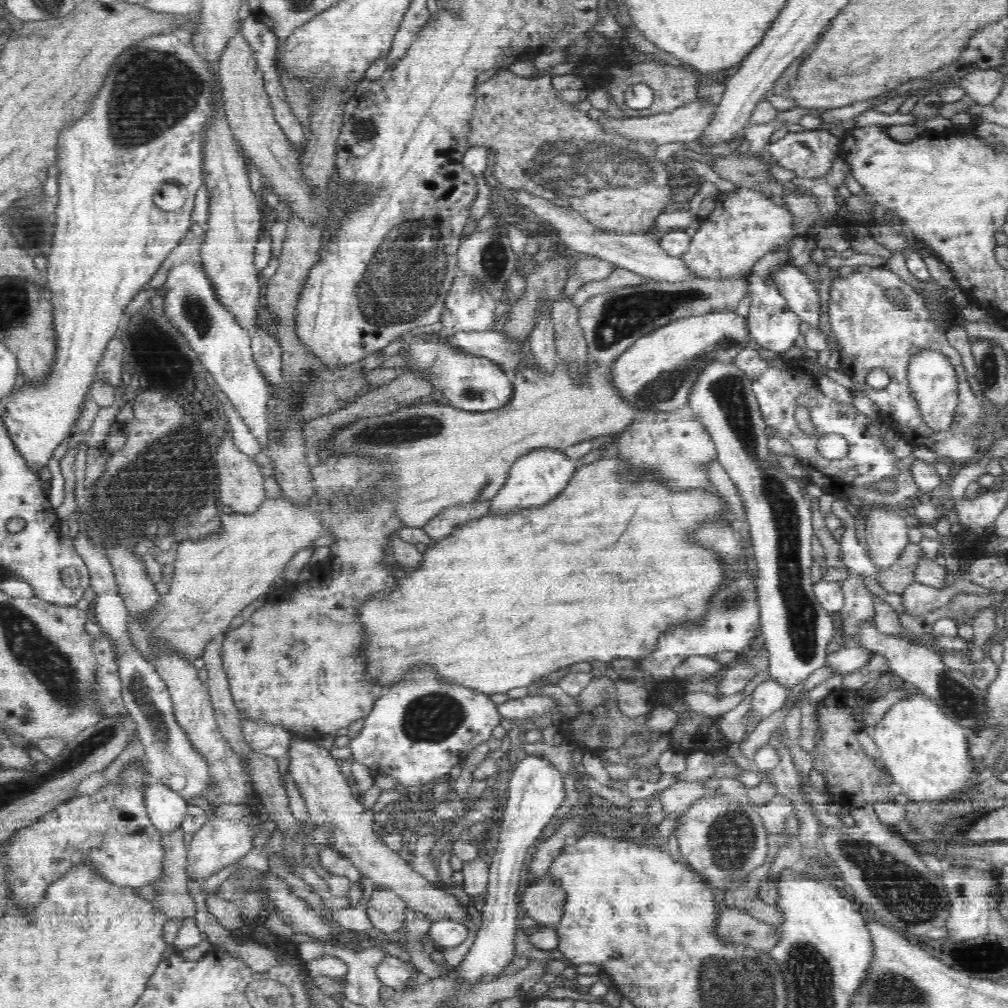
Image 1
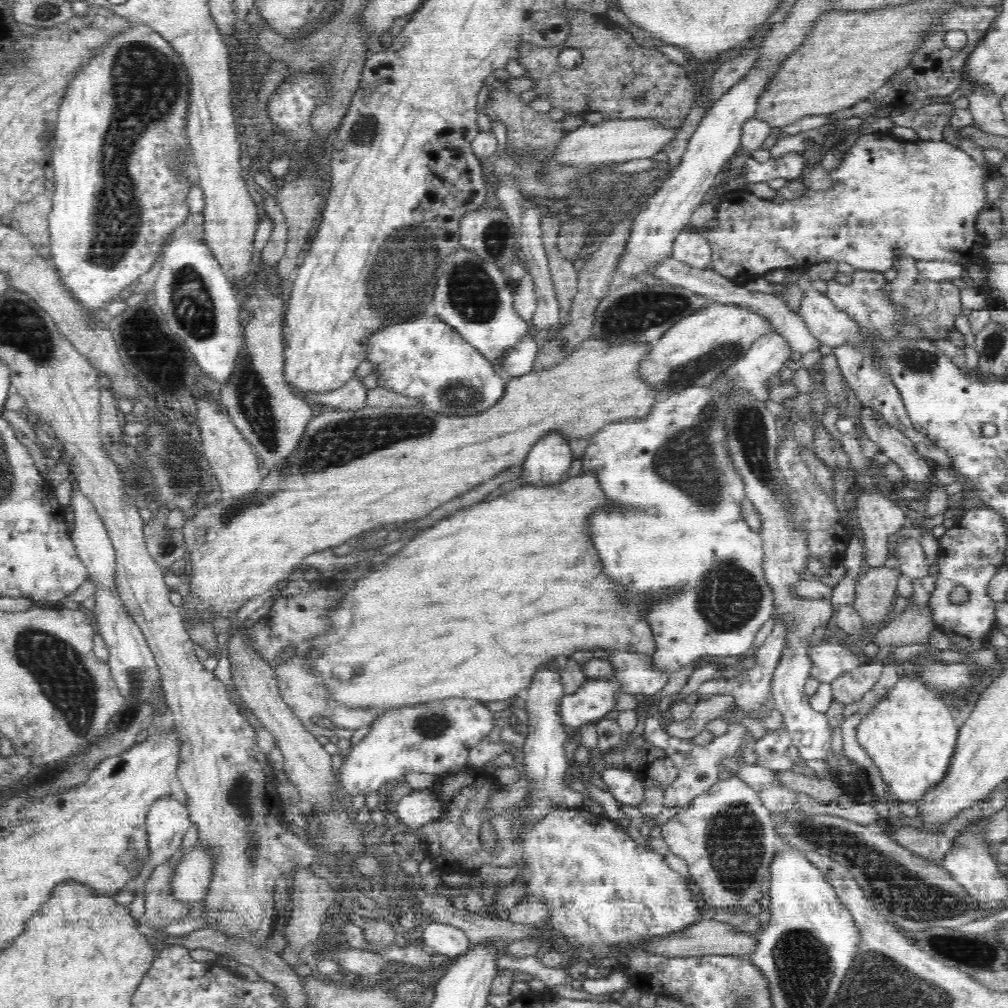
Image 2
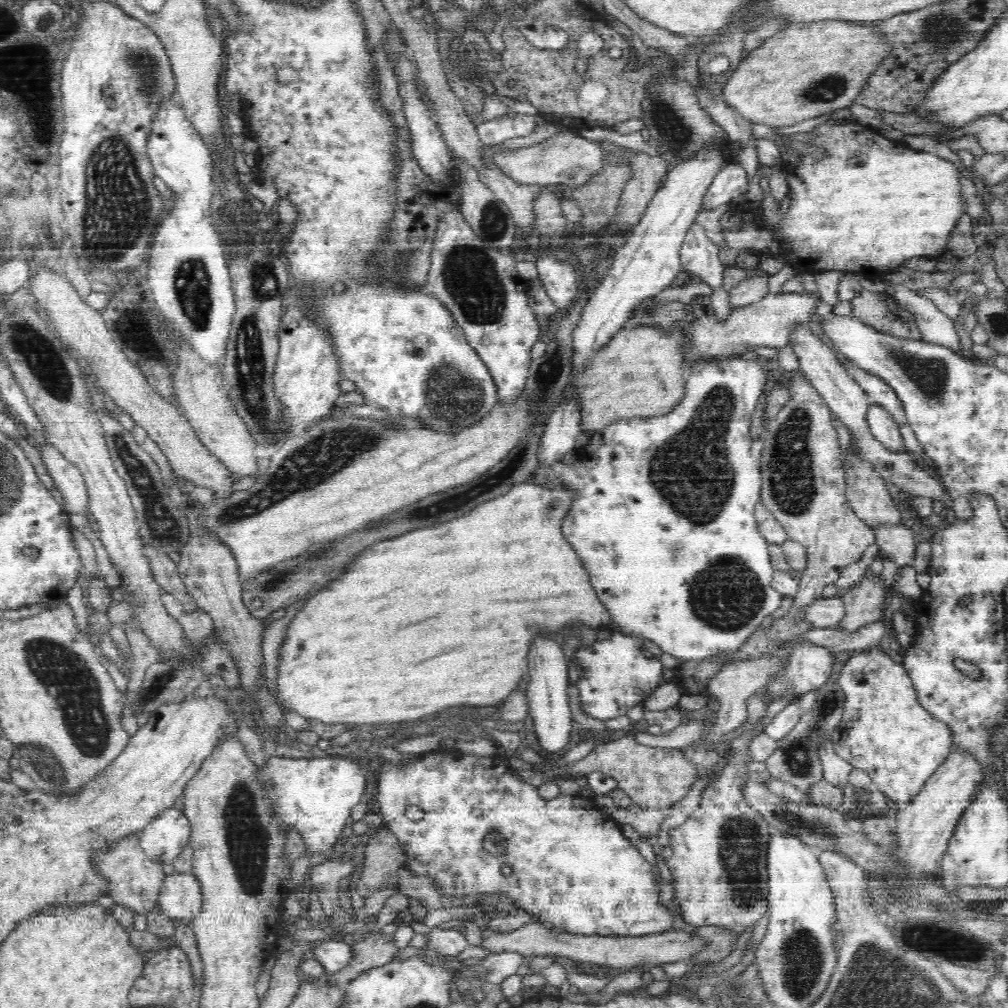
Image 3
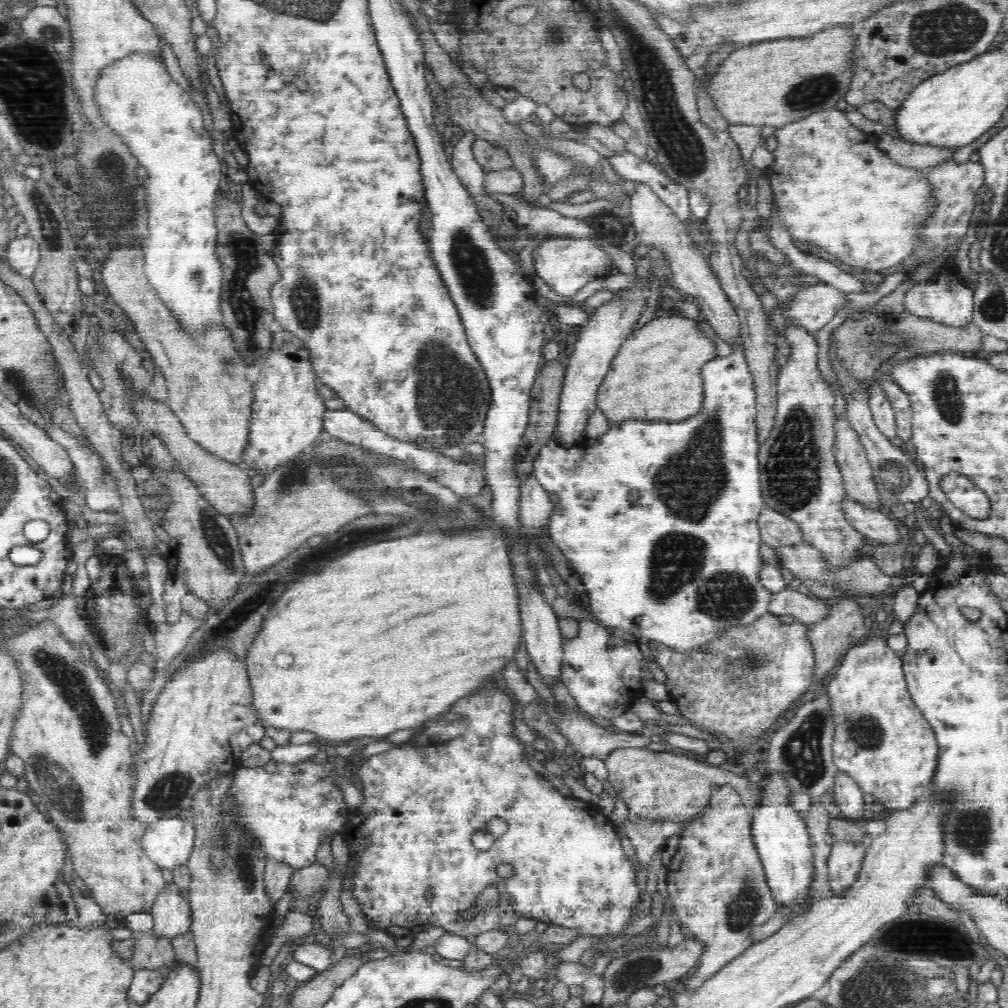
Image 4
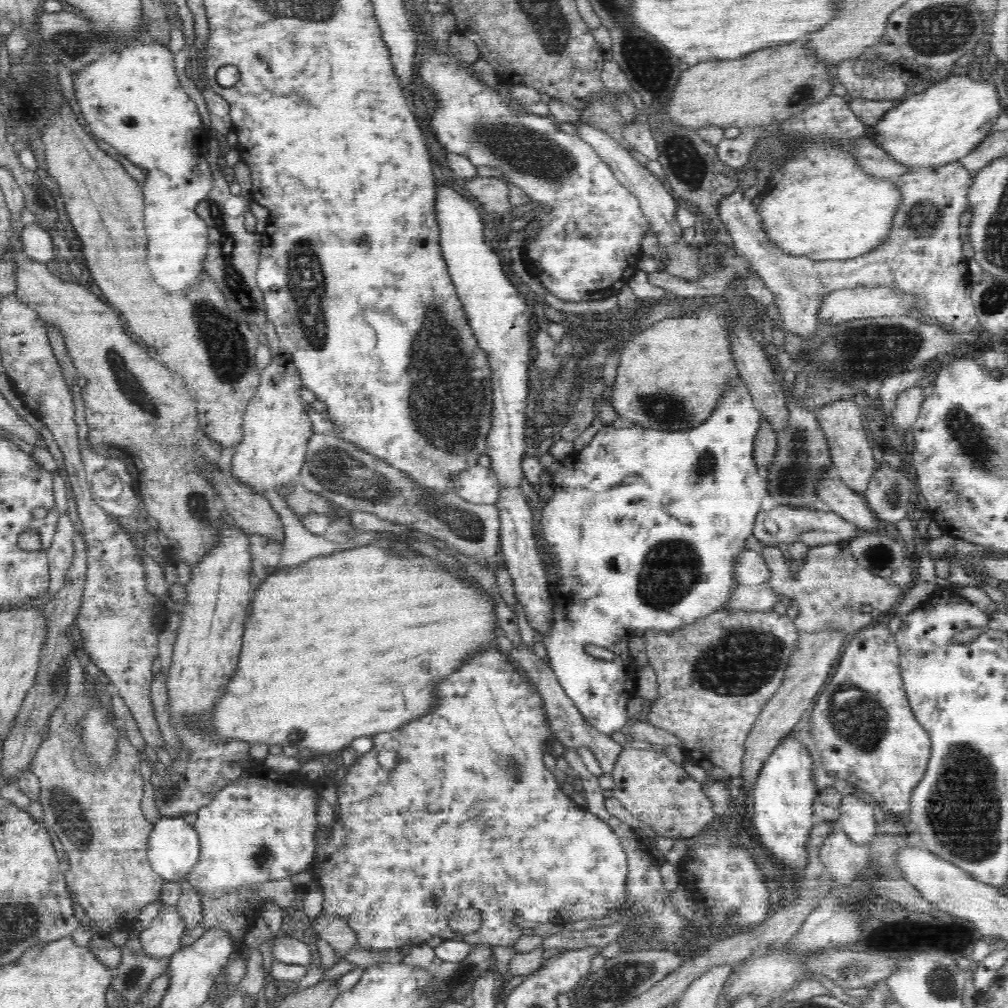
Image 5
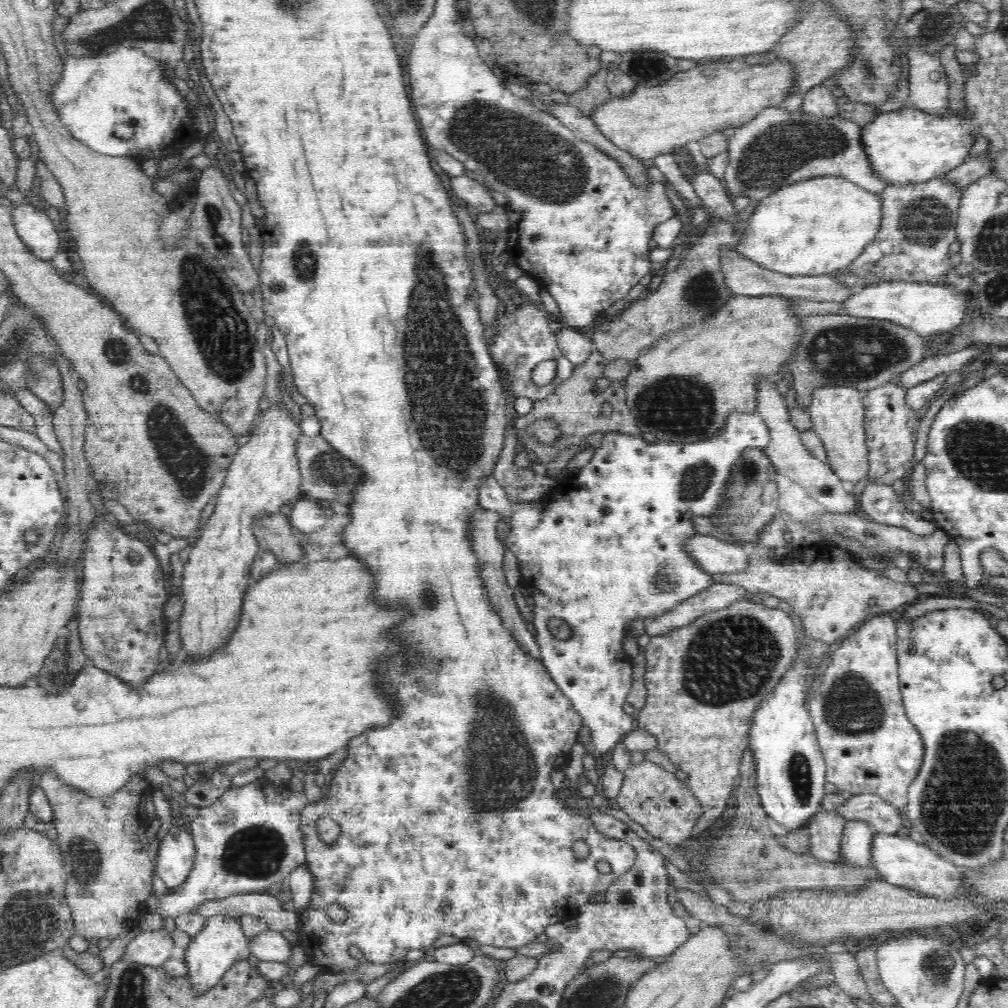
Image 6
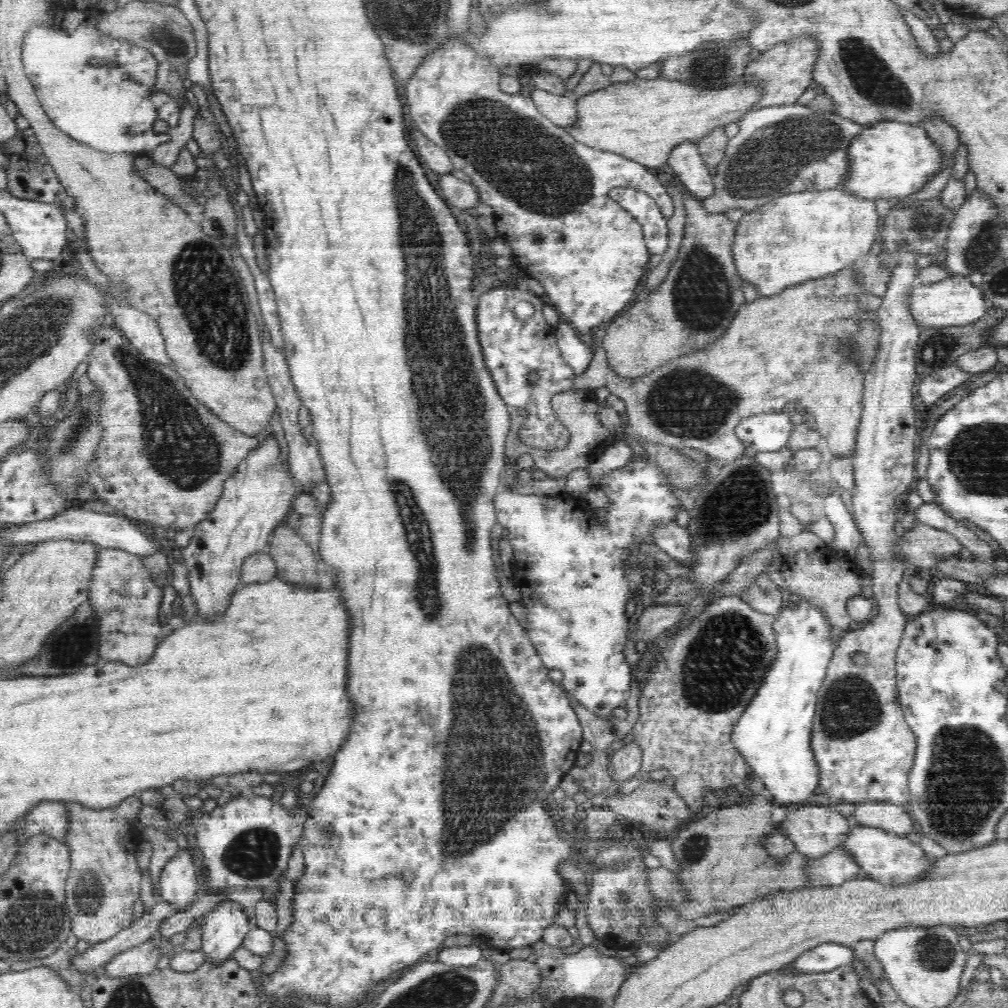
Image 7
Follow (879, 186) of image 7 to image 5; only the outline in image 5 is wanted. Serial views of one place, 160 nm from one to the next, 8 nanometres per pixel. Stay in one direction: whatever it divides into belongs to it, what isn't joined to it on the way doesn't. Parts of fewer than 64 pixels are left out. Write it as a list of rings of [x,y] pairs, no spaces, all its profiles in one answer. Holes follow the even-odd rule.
[[[964,74],[954,78],[942,78],[936,86],[923,89],[914,96],[906,97],[898,106],[889,110],[874,126],[872,139],[877,141],[901,164],[906,164],[909,170],[916,168],[936,168],[940,164],[956,162],[970,154],[990,134],[990,128],[1000,114],[998,94],[994,86],[988,82],[974,82],[964,78]]]

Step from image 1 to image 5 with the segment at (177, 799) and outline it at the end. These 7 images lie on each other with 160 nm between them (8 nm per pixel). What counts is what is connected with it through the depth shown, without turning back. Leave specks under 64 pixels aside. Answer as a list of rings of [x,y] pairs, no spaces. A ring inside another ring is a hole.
[[[161,817],[148,836],[147,855],[150,864],[165,881],[178,883],[178,880],[185,878],[198,862],[200,849],[198,833],[182,817]]]

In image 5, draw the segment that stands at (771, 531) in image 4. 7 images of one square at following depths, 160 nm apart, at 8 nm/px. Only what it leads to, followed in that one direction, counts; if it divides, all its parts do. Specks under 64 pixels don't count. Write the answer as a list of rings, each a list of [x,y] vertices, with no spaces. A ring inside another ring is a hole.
[[[776,506],[769,511],[760,511],[754,523],[754,536],[766,546],[778,546],[780,542],[793,543],[802,542],[809,547],[824,544],[843,544],[844,541],[855,539],[861,535],[869,534],[866,530],[861,530],[858,525],[844,520],[840,515],[832,511],[806,511],[803,509],[788,508],[786,506]],[[766,520],[774,520],[778,525],[778,532],[771,534],[764,529]]]

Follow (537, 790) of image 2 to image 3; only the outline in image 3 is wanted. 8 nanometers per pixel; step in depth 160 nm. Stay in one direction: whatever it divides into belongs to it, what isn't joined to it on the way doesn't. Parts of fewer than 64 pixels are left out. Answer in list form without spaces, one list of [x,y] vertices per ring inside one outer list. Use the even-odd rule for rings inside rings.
[[[538,640],[538,644],[529,648],[530,680],[526,687],[526,700],[528,714],[534,718],[534,728],[540,738],[540,744],[546,752],[562,750],[572,732],[573,719],[568,708],[569,672],[567,660],[562,651],[562,643],[556,640]]]

